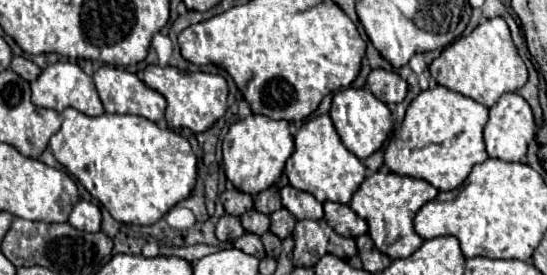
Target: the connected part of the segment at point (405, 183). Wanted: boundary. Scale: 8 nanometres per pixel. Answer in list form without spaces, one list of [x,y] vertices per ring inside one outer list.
[[[379,169],[361,183],[361,187],[353,195],[349,207],[367,221],[369,235],[375,241],[375,245],[379,247],[379,251],[383,251],[391,259],[403,259],[403,257],[409,257],[411,253],[415,253],[423,245],[423,239],[413,229],[413,217],[427,201],[435,199],[437,193],[439,191],[423,179],[403,177],[389,169]]]

